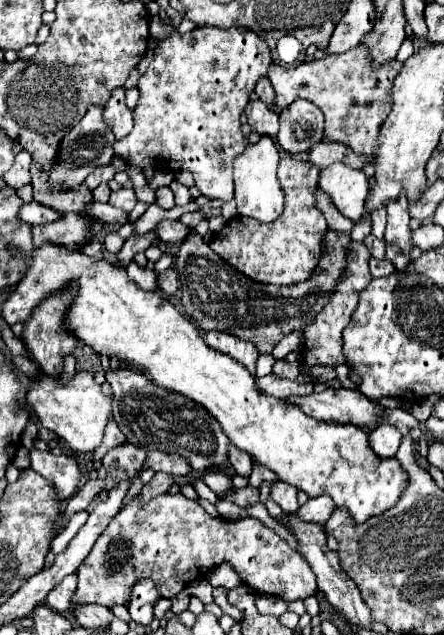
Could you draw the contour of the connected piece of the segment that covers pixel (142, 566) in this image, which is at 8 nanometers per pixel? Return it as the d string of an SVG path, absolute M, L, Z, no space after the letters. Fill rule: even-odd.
M163 493L155 499L151 499L145 505L139 505L135 497L123 511L119 511L107 529L101 533L101 537L95 541L91 553L85 557L85 561L79 565L79 585L77 593L73 595L73 601L77 603L97 603L103 607L113 607L113 605L125 605L125 597L129 595L131 587L139 579L153 579L157 585L157 591L165 597L177 597L187 583L195 579L195 575L205 575L209 569L215 567L215 563L229 561L243 583L251 587L259 595L273 595L283 601L295 601L295 599L305 599L309 595L315 595L317 583L311 567L307 567L305 559L293 551L285 539L281 539L273 529L265 527L259 519L237 519L229 521L223 517L213 517L209 515L197 501L187 499L185 495L177 493Z

